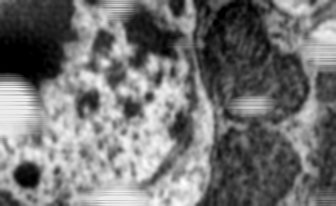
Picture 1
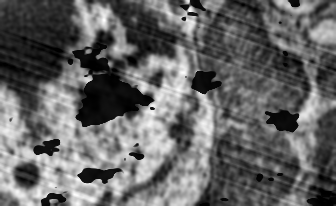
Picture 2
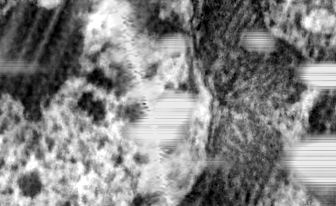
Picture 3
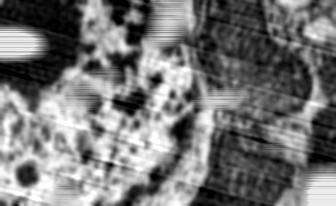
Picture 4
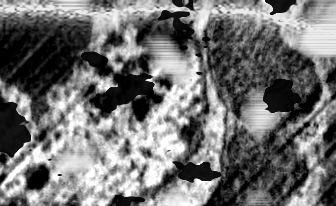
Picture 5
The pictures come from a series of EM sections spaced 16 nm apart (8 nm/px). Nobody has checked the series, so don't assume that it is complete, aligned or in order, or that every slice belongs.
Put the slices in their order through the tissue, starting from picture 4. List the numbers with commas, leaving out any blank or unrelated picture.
4, 3, 5, 2, 1

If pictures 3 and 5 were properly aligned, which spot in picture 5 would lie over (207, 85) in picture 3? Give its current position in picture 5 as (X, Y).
(220, 97)

